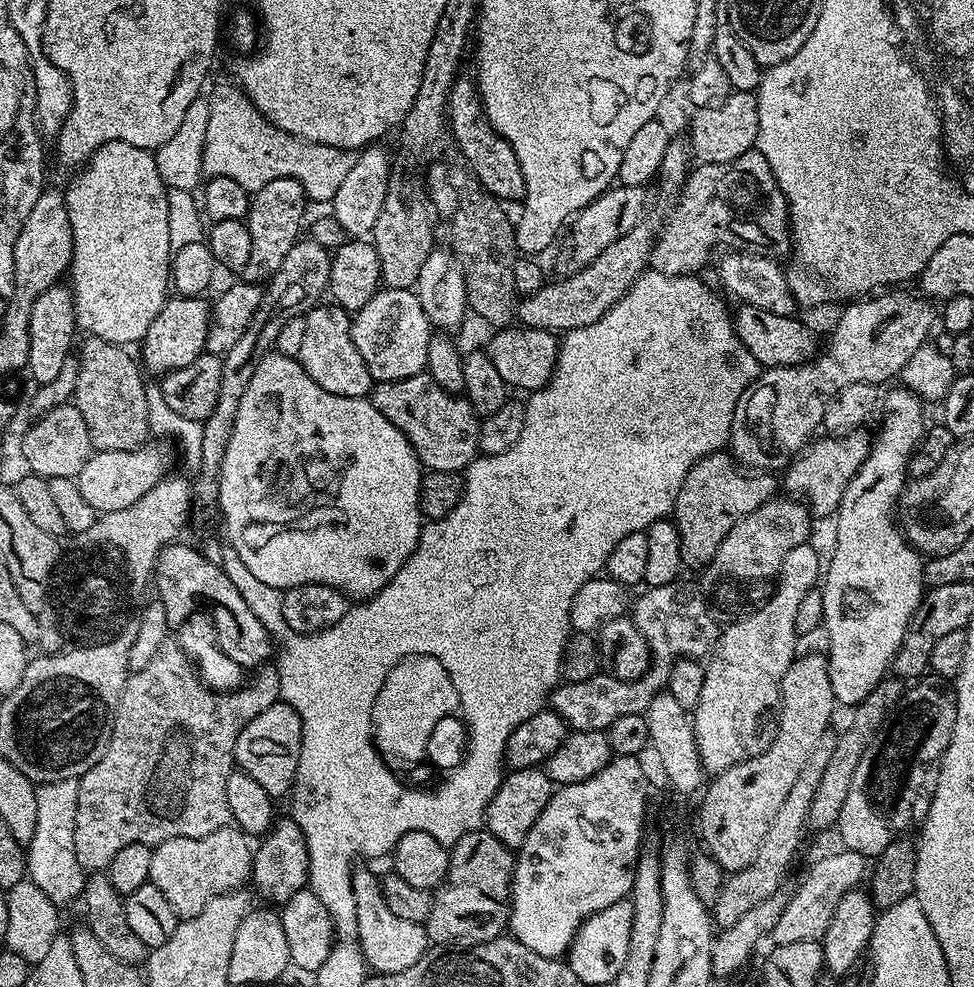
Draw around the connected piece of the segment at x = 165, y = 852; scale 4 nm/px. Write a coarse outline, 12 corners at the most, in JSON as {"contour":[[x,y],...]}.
{"contour":[[235,826],[152,848],[149,881],[180,920],[249,883]]}

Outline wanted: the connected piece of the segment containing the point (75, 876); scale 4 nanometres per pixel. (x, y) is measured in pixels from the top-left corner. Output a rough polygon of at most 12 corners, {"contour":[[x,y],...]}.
{"contour":[[79,783],[37,787],[27,879],[45,901],[81,899]]}

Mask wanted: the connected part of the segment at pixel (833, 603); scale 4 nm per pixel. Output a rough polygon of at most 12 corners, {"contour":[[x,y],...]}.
{"contour":[[904,386],[834,513],[833,701],[885,679],[926,591],[892,521],[926,431]]}

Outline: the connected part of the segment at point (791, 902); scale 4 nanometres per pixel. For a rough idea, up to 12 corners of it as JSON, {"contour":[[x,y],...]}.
{"contour":[[839,850],[816,860],[785,899],[773,945],[823,941],[866,860]]}

